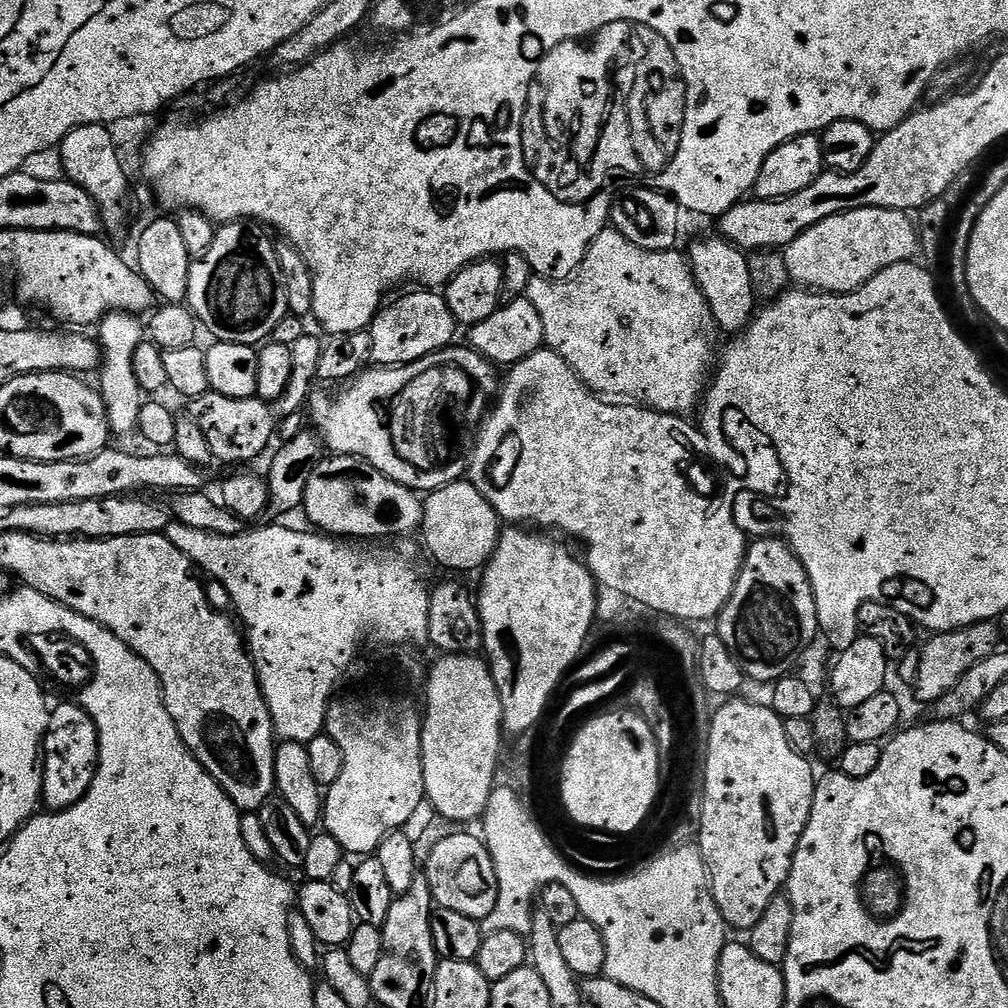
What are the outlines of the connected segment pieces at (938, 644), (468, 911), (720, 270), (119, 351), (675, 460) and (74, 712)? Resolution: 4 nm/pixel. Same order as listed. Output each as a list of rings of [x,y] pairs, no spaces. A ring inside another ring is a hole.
[[[985,622],[983,624],[972,624],[969,628],[955,628],[952,632],[938,632],[924,644],[924,648],[919,649],[920,661],[918,662],[918,676],[914,685],[916,696],[922,703],[928,706],[935,705],[936,701],[941,700],[949,690],[970,670],[970,666],[978,666],[982,658],[990,658],[998,650],[996,644],[1002,639],[1002,633],[995,623]]]
[[[460,830],[457,836],[448,836],[432,848],[428,856],[426,879],[432,891],[433,901],[441,908],[449,908],[474,921],[487,918],[498,902],[498,878],[494,874],[494,862],[479,835],[467,836]]]
[[[723,238],[700,240],[689,252],[686,259],[696,285],[708,304],[709,317],[727,334],[739,334],[752,323],[758,311],[758,297],[750,282],[750,266],[747,255],[734,244]]]
[[[109,312],[98,325],[98,339],[100,341],[100,355],[102,357],[98,369],[100,384],[98,391],[104,400],[108,426],[113,433],[128,436],[138,429],[138,414],[146,403],[142,390],[138,386],[138,378],[134,378],[134,350],[142,343],[146,336],[146,328],[140,324],[135,315],[126,312]]]
[[[547,346],[541,348],[539,352],[530,354],[522,362],[511,365],[507,372],[508,377],[503,377],[498,399],[484,417],[476,434],[476,442],[470,451],[472,461],[468,460],[466,464],[467,479],[471,480],[473,486],[480,491],[482,498],[486,498],[490,506],[494,506],[501,521],[512,526],[535,526],[540,530],[557,528],[558,531],[581,540],[585,550],[588,551],[588,556],[586,555],[588,570],[597,585],[622,590],[635,601],[650,606],[650,609],[661,616],[670,616],[683,622],[715,621],[726,606],[736,585],[740,567],[744,564],[746,537],[734,518],[735,495],[720,488],[720,480],[716,477],[717,469],[713,461],[692,452],[692,448],[704,444],[704,435],[700,433],[699,427],[695,423],[687,424],[684,421],[687,419],[683,415],[671,416],[669,412],[655,412],[652,408],[643,407],[636,402],[609,402],[593,394],[578,378],[576,371],[557,352]]]
[[[69,701],[51,709],[42,745],[43,790],[41,799],[49,811],[64,811],[88,792],[96,772],[99,744],[96,724],[87,712]]]

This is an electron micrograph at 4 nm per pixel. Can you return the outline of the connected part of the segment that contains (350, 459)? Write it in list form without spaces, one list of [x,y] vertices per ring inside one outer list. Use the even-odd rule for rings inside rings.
[[[329,455],[327,458],[321,459],[316,468],[310,474],[310,482],[306,482],[306,494],[302,505],[302,512],[308,515],[308,520],[313,529],[319,530],[321,533],[327,534],[333,538],[356,538],[352,536],[361,536],[362,539],[368,540],[371,536],[404,536],[407,532],[416,532],[422,522],[422,514],[424,506],[421,497],[417,495],[413,489],[402,486],[398,482],[394,482],[389,476],[383,476],[374,466],[370,466],[364,460],[358,459],[356,456],[337,456]]]

